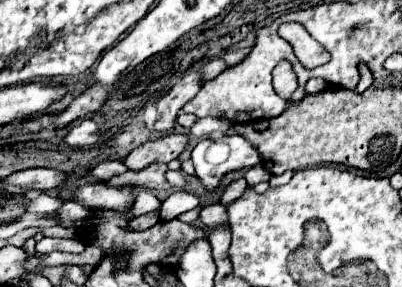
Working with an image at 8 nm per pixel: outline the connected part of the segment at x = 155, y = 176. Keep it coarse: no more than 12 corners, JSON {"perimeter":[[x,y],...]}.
{"perimeter":[[148,164],[142,170],[126,170],[110,180],[138,184],[152,190],[170,188],[164,180],[164,164]]}

